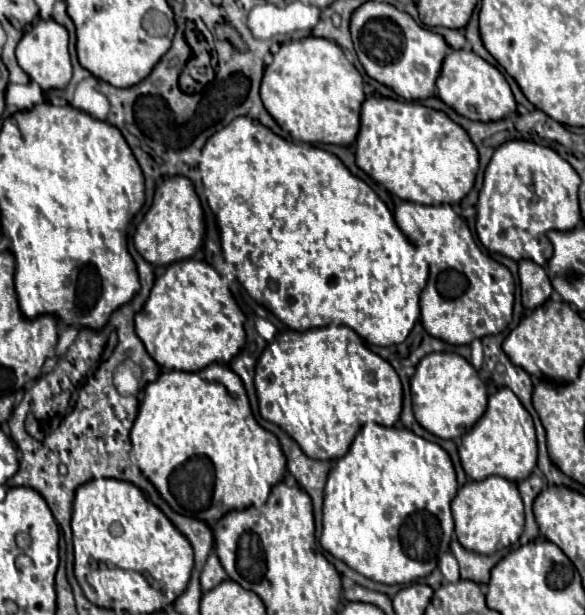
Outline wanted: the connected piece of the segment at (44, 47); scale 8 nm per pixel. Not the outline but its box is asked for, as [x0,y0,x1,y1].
[16,18,72,90]

